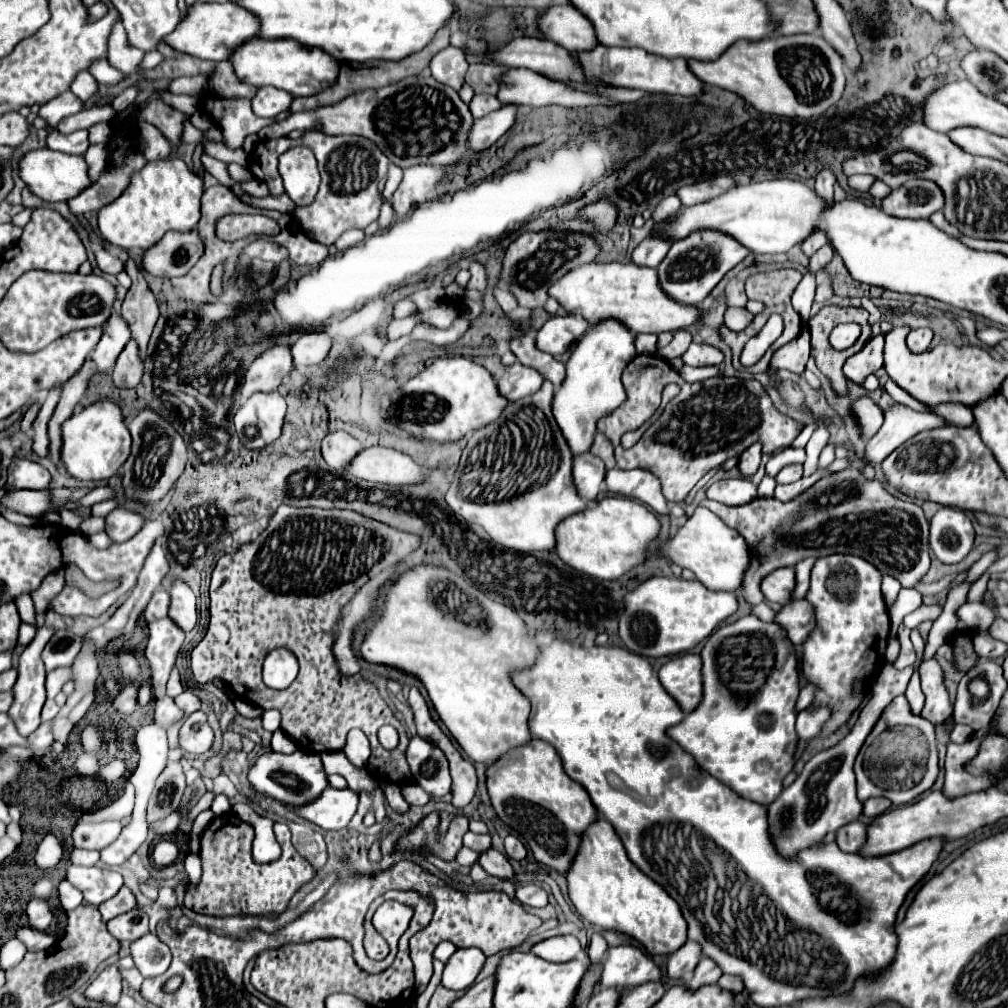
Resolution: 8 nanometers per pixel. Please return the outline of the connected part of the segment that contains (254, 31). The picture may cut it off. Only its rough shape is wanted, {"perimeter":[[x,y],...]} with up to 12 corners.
{"perimeter":[[196,3],[164,41],[224,61],[260,21],[228,3]]}

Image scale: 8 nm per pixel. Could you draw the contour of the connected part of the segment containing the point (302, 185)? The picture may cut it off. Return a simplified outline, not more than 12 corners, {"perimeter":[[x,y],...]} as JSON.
{"perimeter":[[292,147],[279,164],[288,197],[310,205],[320,185],[314,153]]}

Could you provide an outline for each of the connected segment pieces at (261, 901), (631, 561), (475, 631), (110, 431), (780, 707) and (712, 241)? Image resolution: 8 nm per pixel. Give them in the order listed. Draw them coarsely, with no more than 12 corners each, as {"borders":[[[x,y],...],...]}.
{"borders":[[[234,811],[202,837],[196,913],[272,917],[316,869],[276,823],[282,857],[252,861],[252,827]],[[606,497],[556,529],[558,557],[596,579],[646,563],[660,521]],[[444,567],[390,585],[360,655],[416,675],[462,751],[532,739],[512,607]],[[98,401],[62,425],[62,463],[110,479],[130,455],[122,409]],[[748,615],[700,655],[704,699],[668,729],[770,805],[794,769],[802,673]],[[692,233],[658,267],[680,303],[700,303],[748,255],[734,237]]]}

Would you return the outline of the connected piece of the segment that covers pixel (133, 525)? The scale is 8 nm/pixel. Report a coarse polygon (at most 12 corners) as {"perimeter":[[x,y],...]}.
{"perimeter":[[126,509],[106,517],[112,543],[124,543],[140,531],[144,519]]}

